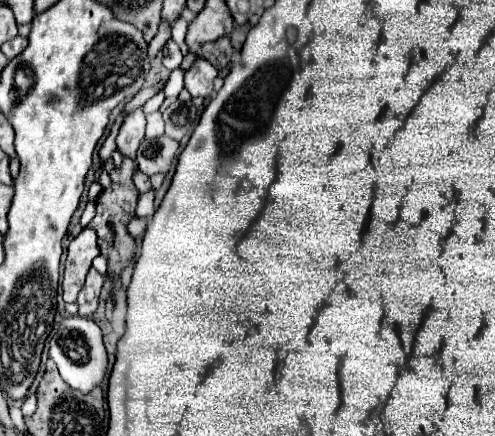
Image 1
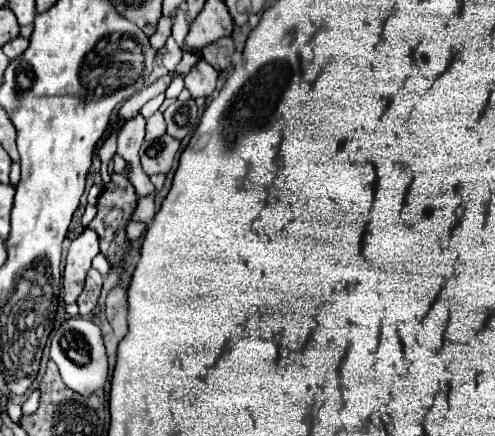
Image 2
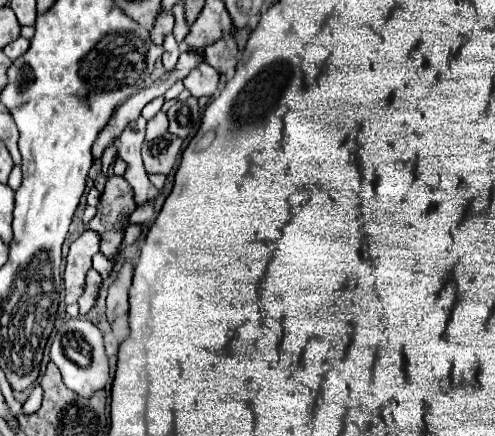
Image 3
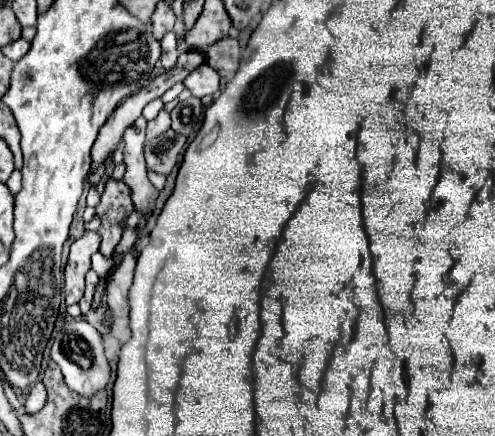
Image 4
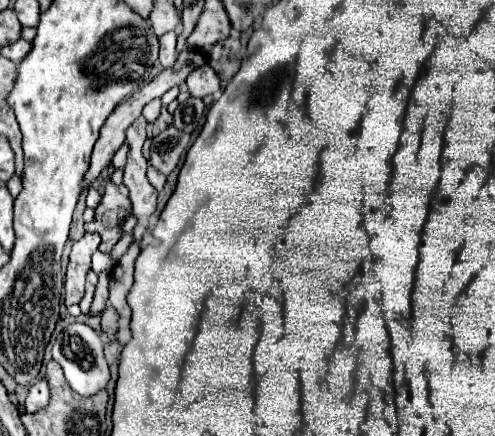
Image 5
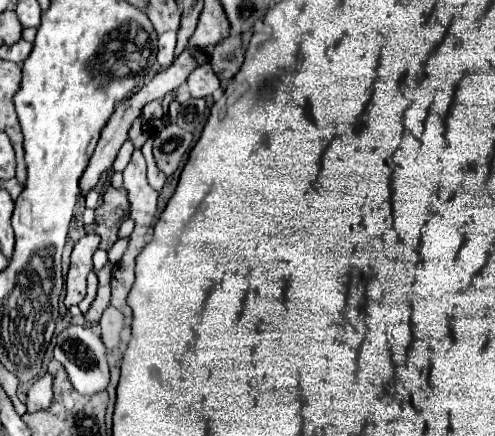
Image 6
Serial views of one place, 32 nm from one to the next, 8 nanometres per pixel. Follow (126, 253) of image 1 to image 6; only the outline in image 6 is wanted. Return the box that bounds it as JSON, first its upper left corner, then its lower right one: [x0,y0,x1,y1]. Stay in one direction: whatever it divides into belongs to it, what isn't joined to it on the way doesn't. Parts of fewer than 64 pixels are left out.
[86,188,128,250]

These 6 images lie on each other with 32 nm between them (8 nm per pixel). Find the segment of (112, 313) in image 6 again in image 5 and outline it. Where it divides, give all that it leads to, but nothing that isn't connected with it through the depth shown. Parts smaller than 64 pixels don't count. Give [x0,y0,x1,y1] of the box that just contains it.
[101,307,119,342]

